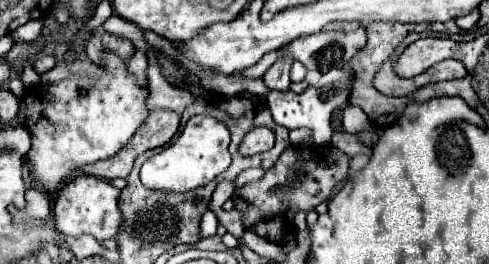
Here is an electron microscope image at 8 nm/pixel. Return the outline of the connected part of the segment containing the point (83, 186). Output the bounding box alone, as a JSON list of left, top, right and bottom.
[54,175,122,241]

